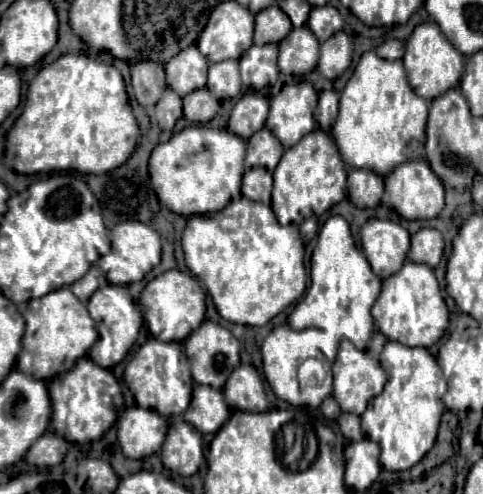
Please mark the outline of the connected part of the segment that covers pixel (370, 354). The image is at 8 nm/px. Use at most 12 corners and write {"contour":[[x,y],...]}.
{"contour":[[384,335],[368,351],[340,343],[332,397],[362,415],[388,375],[378,363]]}

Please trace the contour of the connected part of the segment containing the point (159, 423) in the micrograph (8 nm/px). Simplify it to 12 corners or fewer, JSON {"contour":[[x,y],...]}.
{"contour":[[128,407],[118,417],[118,443],[130,459],[160,451],[168,421]]}

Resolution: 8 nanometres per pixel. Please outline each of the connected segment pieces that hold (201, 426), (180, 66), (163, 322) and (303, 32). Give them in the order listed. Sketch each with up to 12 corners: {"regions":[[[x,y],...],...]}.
{"regions":[[[196,385],[184,419],[216,433],[230,419],[222,391]],[[196,45],[166,63],[166,83],[184,97],[206,85]],[[178,269],[140,293],[150,333],[182,341],[206,317],[206,293]],[[298,27],[280,43],[278,67],[306,75],[318,63],[318,39]]]}

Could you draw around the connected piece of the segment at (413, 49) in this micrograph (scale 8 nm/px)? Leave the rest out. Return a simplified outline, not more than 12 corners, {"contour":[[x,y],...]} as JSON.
{"contour":[[420,23],[406,43],[404,69],[432,101],[460,83],[464,55]]}

